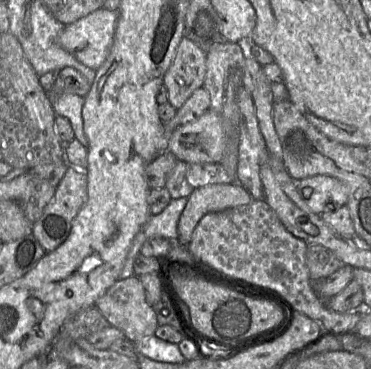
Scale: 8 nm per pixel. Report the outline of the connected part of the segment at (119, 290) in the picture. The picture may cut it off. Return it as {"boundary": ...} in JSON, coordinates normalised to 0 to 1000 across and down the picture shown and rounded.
{"boundary":[[[364,745],[315,759],[256,829],[294,881],[332,897],[353,927],[415,908],[429,883],[420,848],[396,821],[383,770]]]}

